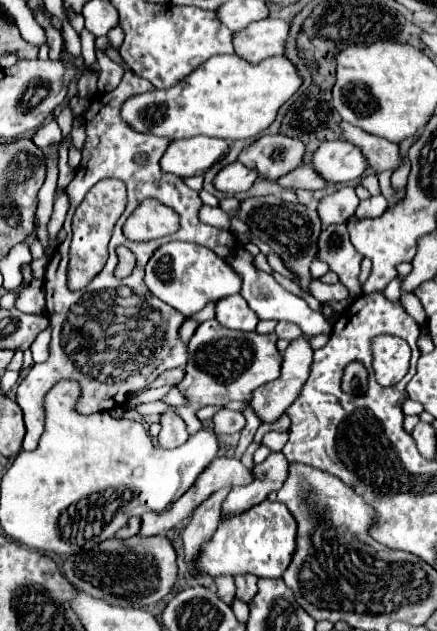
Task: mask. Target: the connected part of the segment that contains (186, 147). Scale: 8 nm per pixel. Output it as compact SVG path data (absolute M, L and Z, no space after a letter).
M186 138L174 140L166 148L160 168L168 174L176 174L180 178L204 174L214 162L228 154L228 142L216 138Z

